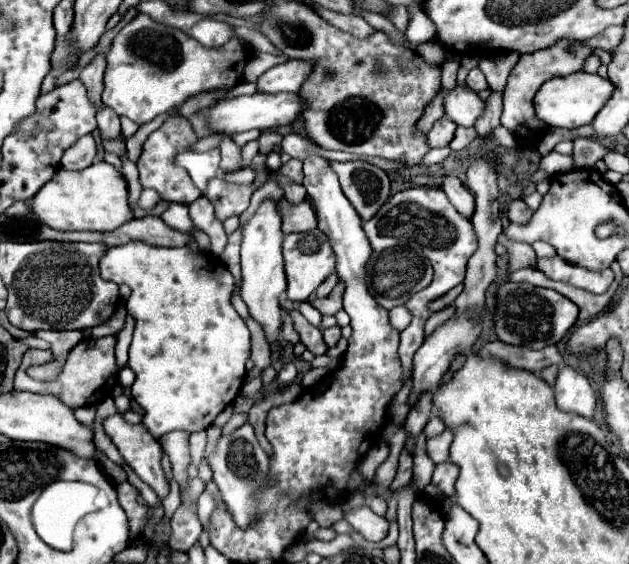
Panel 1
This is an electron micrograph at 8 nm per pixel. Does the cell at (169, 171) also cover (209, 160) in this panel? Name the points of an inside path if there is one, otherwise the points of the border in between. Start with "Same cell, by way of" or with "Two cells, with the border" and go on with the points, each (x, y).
Two cells, with the border (193, 150), (179, 154), (176, 157), (176, 163), (185, 168), (189, 173), (192, 183), (195, 183), (195, 186), (198, 188), (199, 194)

